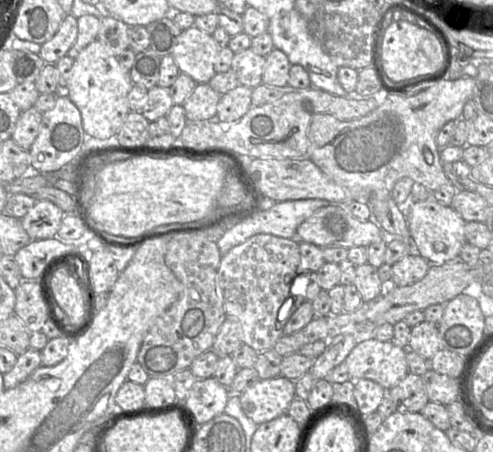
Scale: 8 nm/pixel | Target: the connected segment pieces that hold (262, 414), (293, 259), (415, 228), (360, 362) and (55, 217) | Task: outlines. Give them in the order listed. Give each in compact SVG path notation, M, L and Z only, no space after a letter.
M281 375L260 379L239 394L245 415L257 425L286 414L295 397L295 381Z
M257 234L233 247L221 258L217 278L225 313L228 318L234 318L240 323L243 330L243 343L257 352L272 350L276 342L283 336L277 315L284 302L290 296L295 296L291 293L291 287L295 278L301 274L299 244L297 239Z
M432 193L431 197L428 199L420 200L420 201L409 201L409 203L403 207L406 209L406 218L407 218L410 236L412 238L412 241L413 241L416 249L418 250L419 256L423 257L429 263L429 265L443 265L447 262L455 261L459 258L459 254L461 252L462 247L467 243L466 237L465 237L466 222L462 219L462 217L452 207L444 206L444 205L440 204L438 201L436 201L433 198L433 193Z
M371 337L358 343L344 363L351 380L369 379L388 391L409 374L407 351L392 341L381 342Z
M39 200L21 219L31 240L55 237L66 213L48 200Z

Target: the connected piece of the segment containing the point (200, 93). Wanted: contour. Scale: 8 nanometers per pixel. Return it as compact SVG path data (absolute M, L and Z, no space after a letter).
M199 83L182 104L188 121L216 119L221 95L208 83Z

